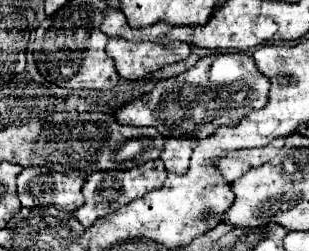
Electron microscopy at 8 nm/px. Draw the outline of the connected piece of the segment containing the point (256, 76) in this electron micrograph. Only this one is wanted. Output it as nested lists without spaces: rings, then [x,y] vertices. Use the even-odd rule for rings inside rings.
[[[234,52],[200,58],[190,70],[160,80],[150,92],[142,94],[120,106],[114,112],[118,124],[130,126],[154,126],[164,138],[190,136],[202,140],[216,132],[218,126],[234,126],[246,112],[266,106],[270,90],[270,78],[258,72],[254,58]],[[202,78],[202,84],[196,82]]]

